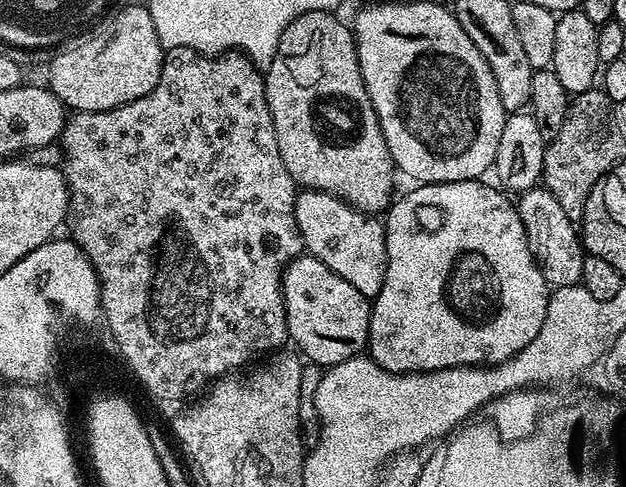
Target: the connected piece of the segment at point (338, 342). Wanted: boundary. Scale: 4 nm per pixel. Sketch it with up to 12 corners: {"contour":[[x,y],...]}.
{"contour":[[317,257],[284,267],[290,342],[335,367],[366,348],[368,296]]}

